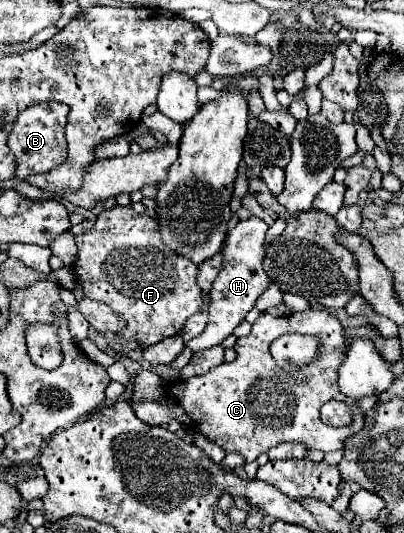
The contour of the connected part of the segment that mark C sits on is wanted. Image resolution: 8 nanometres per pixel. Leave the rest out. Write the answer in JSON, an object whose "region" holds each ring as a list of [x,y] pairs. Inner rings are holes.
{"region":[[[308,309],[284,317],[260,313],[256,323],[252,325],[252,333],[236,341],[236,353],[238,355],[232,363],[222,363],[204,375],[196,375],[188,381],[182,379],[174,383],[174,387],[170,387],[168,391],[168,399],[164,399],[162,403],[142,403],[134,399],[128,399],[128,403],[132,405],[136,417],[144,423],[168,425],[170,419],[166,421],[166,407],[172,409],[174,401],[184,409],[198,433],[206,435],[224,451],[236,451],[244,455],[246,461],[254,461],[260,453],[266,453],[270,447],[282,441],[300,441],[308,449],[336,451],[344,447],[346,437],[358,433],[364,427],[364,411],[360,407],[354,409],[354,421],[348,427],[326,427],[320,421],[320,407],[326,401],[338,399],[352,405],[350,401],[346,401],[348,397],[342,395],[338,387],[338,369],[346,357],[346,335],[344,327],[330,311]],[[288,333],[316,335],[320,339],[318,356],[309,364],[301,366],[303,374],[308,379],[304,385],[294,383],[290,375],[276,367],[268,353],[270,343]]]}

